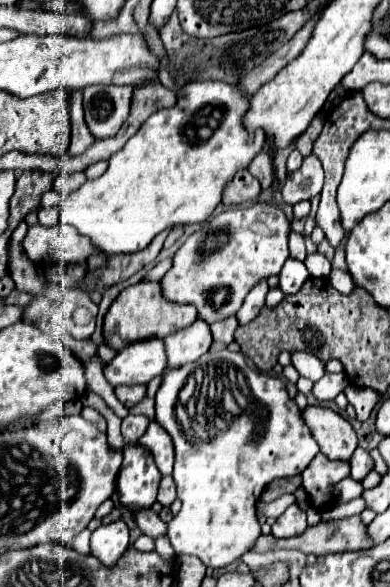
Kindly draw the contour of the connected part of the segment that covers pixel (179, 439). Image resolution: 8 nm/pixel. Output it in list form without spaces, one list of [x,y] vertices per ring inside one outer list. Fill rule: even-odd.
[[[194,363],[168,369],[156,393],[156,421],[166,429],[174,443],[176,461],[172,477],[178,499],[182,501],[180,513],[168,523],[168,537],[178,555],[194,555],[204,565],[220,569],[240,559],[256,545],[260,535],[256,503],[264,487],[272,479],[300,475],[318,455],[320,447],[308,425],[304,425],[298,405],[288,397],[284,381],[250,367],[244,367],[242,373],[248,377],[252,397],[256,397],[256,413],[240,413],[220,437],[206,441],[188,439],[176,421],[174,405],[192,373]]]

